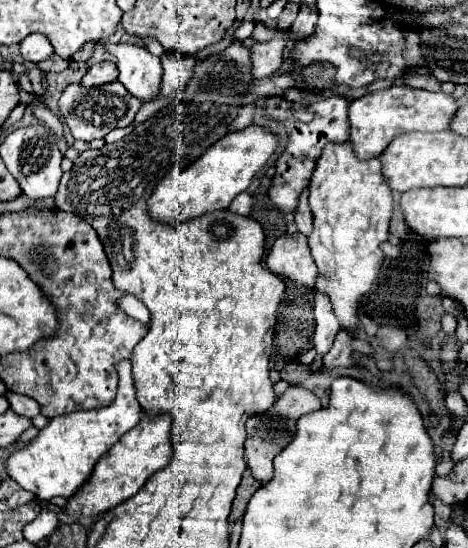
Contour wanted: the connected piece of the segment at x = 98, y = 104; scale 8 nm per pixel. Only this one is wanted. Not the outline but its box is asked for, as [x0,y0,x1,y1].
[59,81,145,143]

